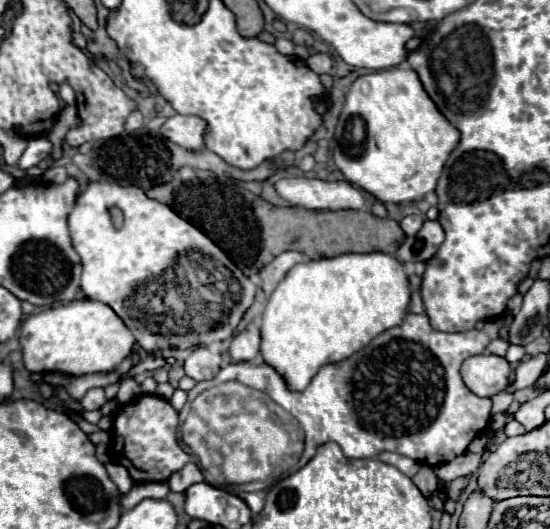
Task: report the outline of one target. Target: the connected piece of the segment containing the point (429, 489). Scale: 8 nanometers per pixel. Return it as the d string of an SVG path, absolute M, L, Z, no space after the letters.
M421 466L419 472L417 472L411 480L413 480L413 484L421 490L421 494L423 494L425 498L431 498L431 494L433 494L435 490L439 490L439 488L437 488L437 476L433 474L433 470L431 470L429 466Z

